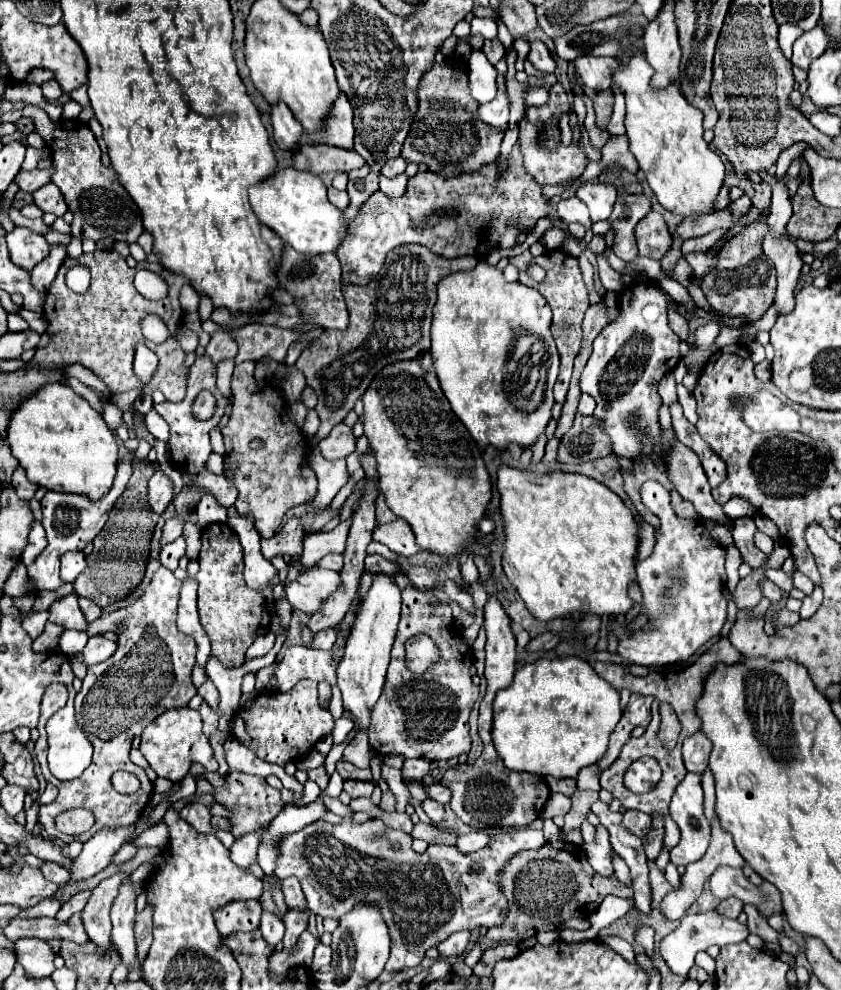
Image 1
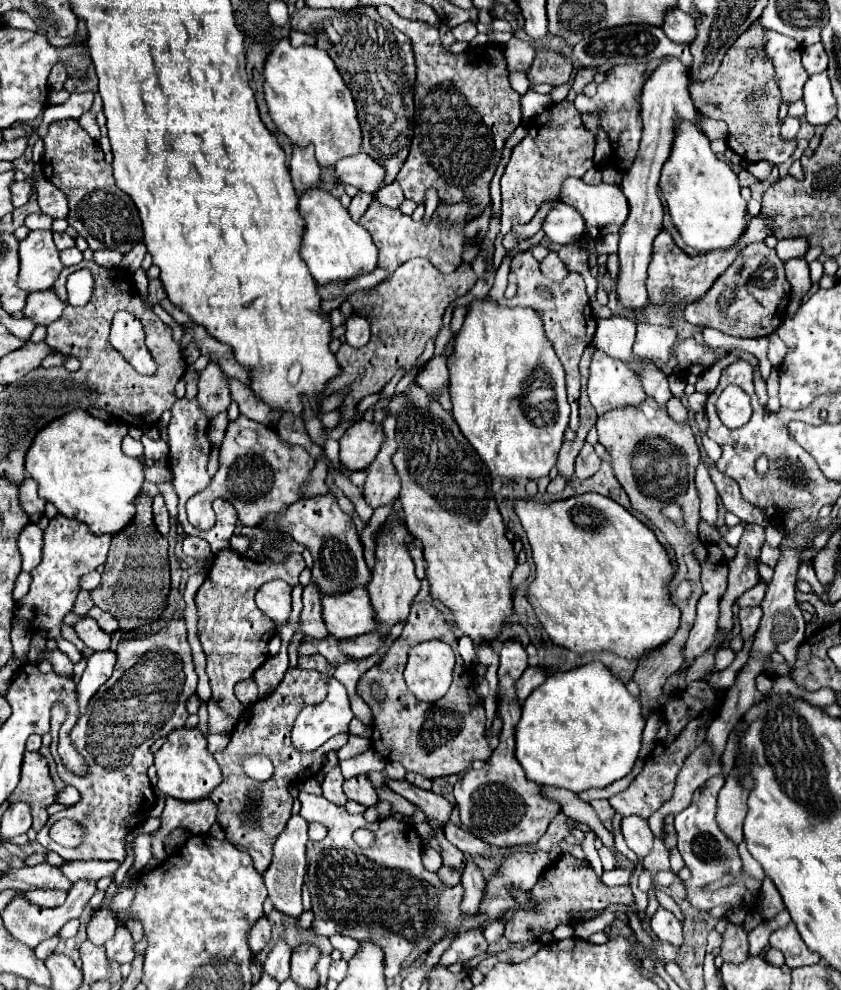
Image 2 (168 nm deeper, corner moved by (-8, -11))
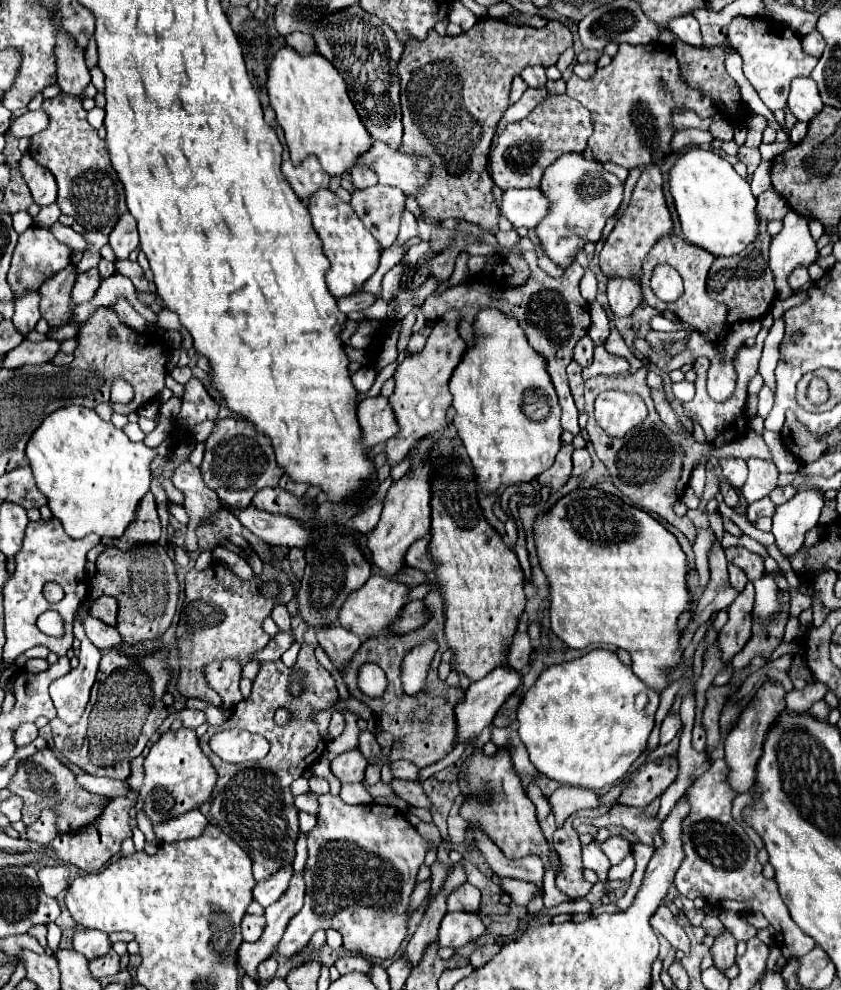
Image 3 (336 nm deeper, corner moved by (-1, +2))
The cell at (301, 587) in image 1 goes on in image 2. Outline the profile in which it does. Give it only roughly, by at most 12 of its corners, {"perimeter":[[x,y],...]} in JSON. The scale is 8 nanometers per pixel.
{"perimeter":[[364,586],[322,596],[338,640],[374,630]]}

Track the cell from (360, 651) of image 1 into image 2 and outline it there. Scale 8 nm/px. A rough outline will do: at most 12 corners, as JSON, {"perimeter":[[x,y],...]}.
{"perimeter":[[408,528],[378,534],[366,590],[374,632],[408,618],[420,580],[406,550]]}

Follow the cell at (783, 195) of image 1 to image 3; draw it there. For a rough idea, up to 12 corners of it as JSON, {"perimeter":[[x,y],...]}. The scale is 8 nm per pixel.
{"perimeter":[[797,269],[789,277],[793,291],[805,289],[809,285],[807,269]]}

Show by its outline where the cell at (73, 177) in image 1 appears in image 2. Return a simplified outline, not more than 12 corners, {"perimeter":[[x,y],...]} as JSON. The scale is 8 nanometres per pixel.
{"perimeter":[[76,120],[48,126],[44,176],[68,196],[90,250],[142,242],[138,208],[116,188]]}

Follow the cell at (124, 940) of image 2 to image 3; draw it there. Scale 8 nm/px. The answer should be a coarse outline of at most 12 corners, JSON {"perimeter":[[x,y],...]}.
{"perimeter":[[79,929],[73,949],[91,961],[111,949],[107,935]]}

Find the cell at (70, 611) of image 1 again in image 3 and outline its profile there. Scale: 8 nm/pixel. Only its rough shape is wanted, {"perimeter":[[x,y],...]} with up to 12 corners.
{"perimeter":[[87,617],[89,641],[101,651],[123,643],[119,631]]}

